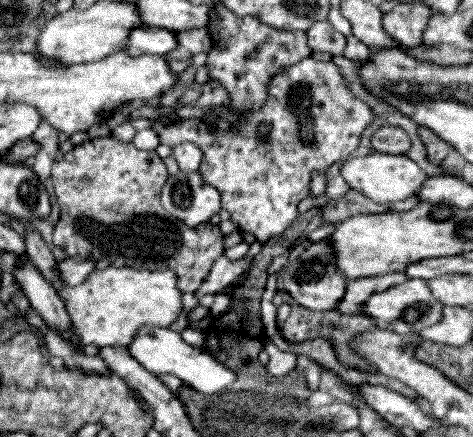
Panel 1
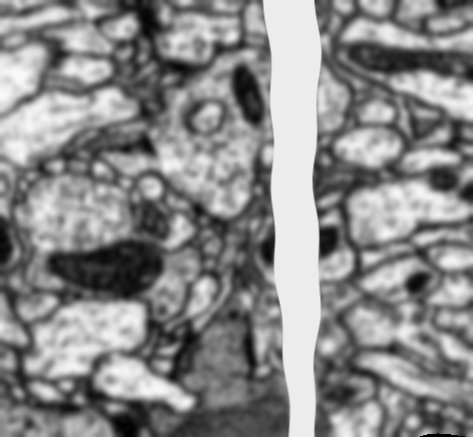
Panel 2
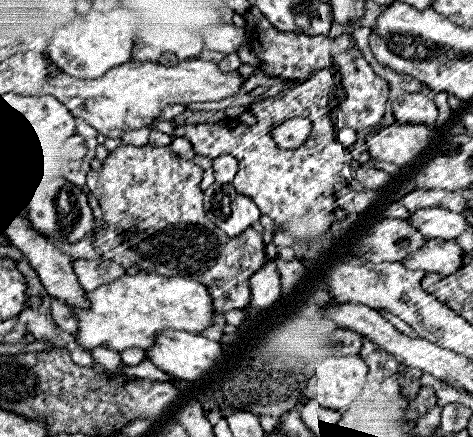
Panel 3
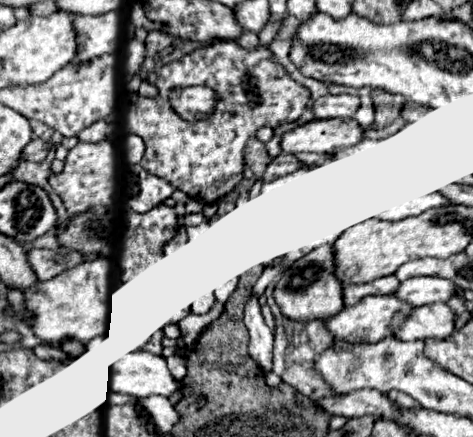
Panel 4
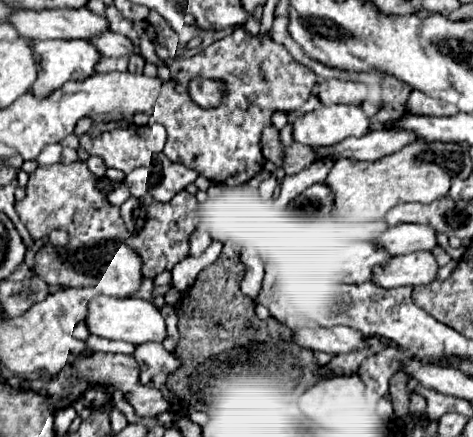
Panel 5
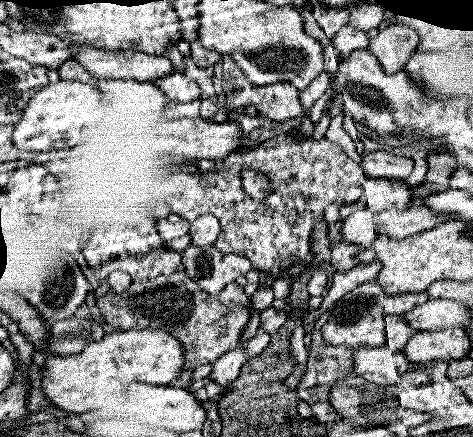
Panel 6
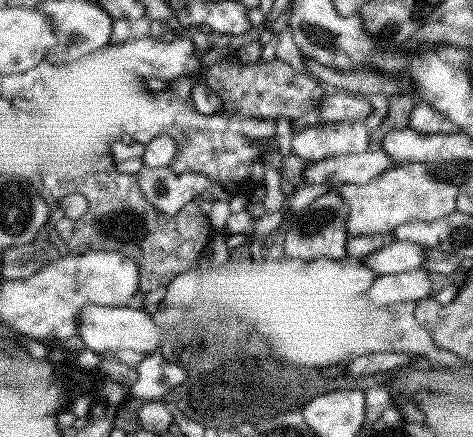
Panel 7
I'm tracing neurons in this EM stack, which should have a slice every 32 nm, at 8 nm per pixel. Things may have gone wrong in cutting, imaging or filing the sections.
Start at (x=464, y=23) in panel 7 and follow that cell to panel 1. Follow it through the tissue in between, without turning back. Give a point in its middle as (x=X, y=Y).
(x=444, y=55)

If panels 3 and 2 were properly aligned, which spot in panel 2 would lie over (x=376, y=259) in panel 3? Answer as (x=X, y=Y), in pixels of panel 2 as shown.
(x=390, y=301)

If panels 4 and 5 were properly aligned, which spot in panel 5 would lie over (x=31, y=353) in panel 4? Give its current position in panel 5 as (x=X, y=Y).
(x=6, y=384)

